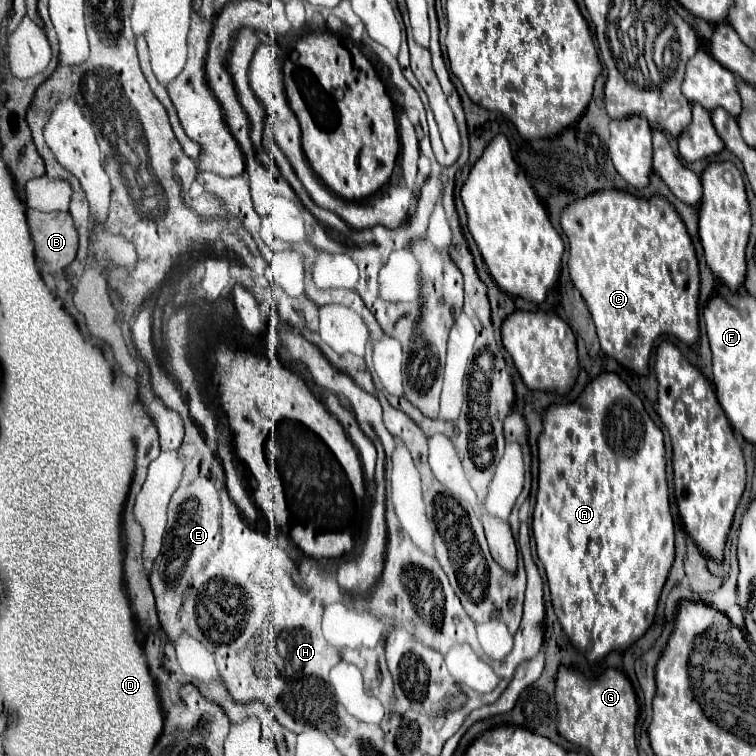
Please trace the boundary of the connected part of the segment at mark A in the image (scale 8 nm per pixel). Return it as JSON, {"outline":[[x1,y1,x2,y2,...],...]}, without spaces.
{"outline":[[599,374,597,378,589,380,581,396,571,404,551,404,543,414,543,430,539,434,539,490,537,490,537,504,533,512,533,536,537,544,539,560,545,568,551,600,555,614,561,622,563,632,569,636,573,646,587,654,587,660,593,664,605,658,613,650,625,650,633,642,637,642,647,628,653,624,657,602,667,580,669,568,675,556,675,538,673,538,673,520,669,512,669,492,665,482,665,442,661,430,649,418,643,408,643,402,629,390,629,386,617,374]]}

